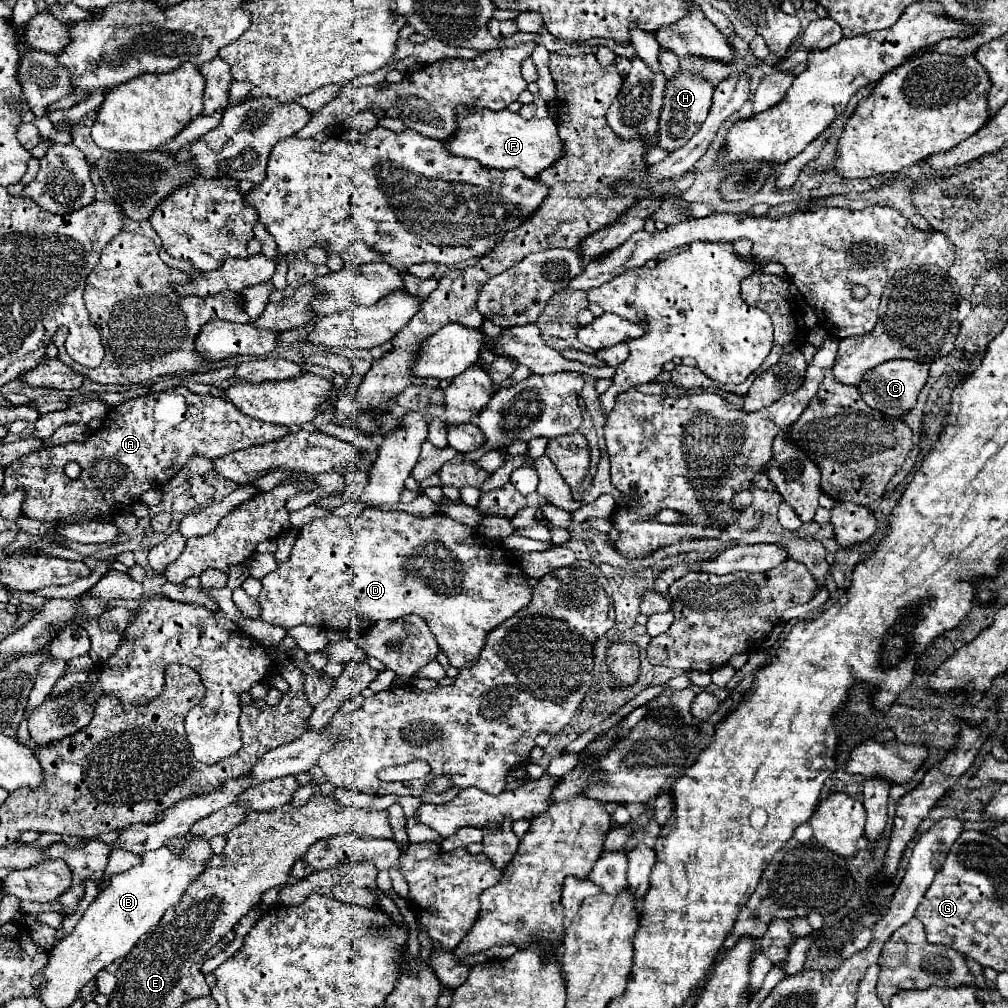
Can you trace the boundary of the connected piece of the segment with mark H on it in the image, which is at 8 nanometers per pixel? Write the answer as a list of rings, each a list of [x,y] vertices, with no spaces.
[[[679,71],[675,77],[667,79],[663,109],[661,109],[661,117],[659,117],[659,147],[667,149],[667,151],[675,151],[675,149],[683,147],[697,133],[701,123],[707,119],[713,93],[715,93],[713,83],[707,77],[691,73],[691,71],[687,71],[687,73]]]

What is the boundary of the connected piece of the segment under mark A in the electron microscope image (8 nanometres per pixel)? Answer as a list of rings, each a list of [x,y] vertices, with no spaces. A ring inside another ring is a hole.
[[[185,387],[167,389],[163,393],[151,393],[145,397],[127,399],[121,405],[111,409],[111,415],[105,417],[101,427],[91,433],[91,437],[85,443],[67,443],[53,449],[39,449],[35,453],[23,455],[17,461],[13,461],[5,469],[5,481],[1,487],[1,493],[13,493],[15,489],[25,489],[25,499],[21,506],[21,512],[25,517],[39,519],[39,521],[57,521],[57,523],[79,523],[79,521],[93,521],[103,517],[105,513],[119,513],[127,505],[135,503],[141,493],[149,489],[163,487],[173,475],[183,469],[193,455],[205,457],[205,459],[217,459],[225,457],[237,449],[263,445],[267,441],[275,441],[289,433],[289,429],[281,425],[269,425],[263,421],[249,419],[243,415],[231,401],[223,401],[213,395],[197,395],[191,393]],[[69,461],[77,461],[83,471],[79,479],[69,479],[65,475],[65,465]]]

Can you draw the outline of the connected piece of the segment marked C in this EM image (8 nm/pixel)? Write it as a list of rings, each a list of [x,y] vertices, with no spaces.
[[[885,361],[885,365],[877,365],[877,369],[871,369],[865,373],[859,391],[863,395],[863,401],[871,405],[873,409],[891,415],[901,417],[905,411],[913,409],[917,403],[917,395],[927,383],[929,377],[929,365],[917,363],[917,361]]]

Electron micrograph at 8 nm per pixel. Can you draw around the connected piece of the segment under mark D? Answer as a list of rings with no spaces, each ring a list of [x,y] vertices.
[[[365,509],[361,515],[357,517],[325,517],[325,519],[315,519],[311,523],[307,523],[301,531],[299,537],[295,541],[295,547],[291,551],[291,557],[285,563],[279,563],[279,567],[265,575],[261,579],[263,589],[257,597],[257,603],[261,607],[261,619],[271,623],[271,625],[281,625],[285,629],[295,627],[295,625],[313,625],[313,627],[323,627],[323,629],[346,630],[351,629],[352,632],[361,634],[365,629],[369,629],[369,625],[377,623],[377,621],[393,621],[395,617],[405,617],[405,615],[419,615],[427,621],[427,625],[431,627],[431,631],[435,633],[437,645],[447,653],[449,663],[453,667],[463,667],[463,665],[471,665],[473,661],[477,661],[481,649],[483,649],[483,641],[487,637],[487,633],[501,625],[505,619],[509,619],[513,613],[517,613],[521,607],[525,607],[531,601],[531,587],[525,585],[525,573],[523,569],[517,565],[515,557],[507,555],[507,551],[499,549],[497,541],[489,541],[483,535],[475,535],[473,531],[469,531],[465,525],[453,521],[447,515],[431,515],[427,519],[409,515],[405,511],[381,511],[381,509]]]

